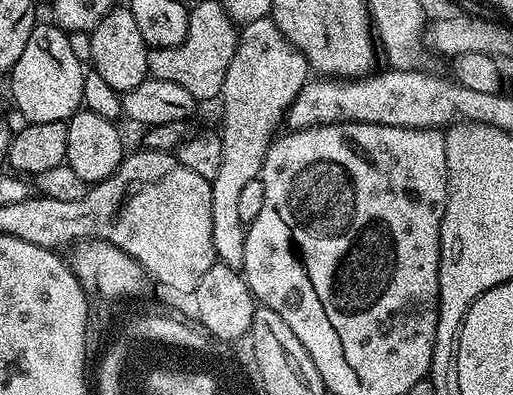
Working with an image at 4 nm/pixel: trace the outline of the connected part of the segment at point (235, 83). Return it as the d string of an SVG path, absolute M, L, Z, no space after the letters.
M269 16L240 29L234 57L223 79L219 105L225 115L225 129L219 132L223 158L219 174L211 181L211 238L213 254L220 263L241 268L247 226L239 218L239 197L247 182L258 179L277 123L286 119L299 90L310 79L311 69L303 54L293 47Z

